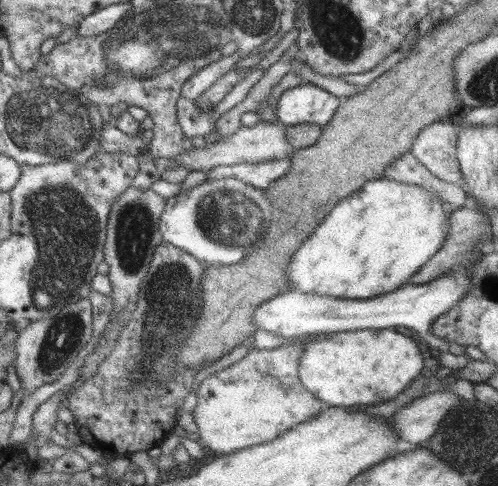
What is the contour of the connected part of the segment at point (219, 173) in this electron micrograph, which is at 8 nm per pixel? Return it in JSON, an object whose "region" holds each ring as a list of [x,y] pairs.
{"region":[[[290,156],[267,162],[237,163],[219,165],[204,172],[205,180],[219,180],[220,178],[236,178],[253,188],[271,188],[274,180],[279,178],[287,169]]]}

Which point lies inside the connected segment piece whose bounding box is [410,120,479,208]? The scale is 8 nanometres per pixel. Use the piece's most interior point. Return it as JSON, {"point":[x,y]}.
{"point":[434,147]}

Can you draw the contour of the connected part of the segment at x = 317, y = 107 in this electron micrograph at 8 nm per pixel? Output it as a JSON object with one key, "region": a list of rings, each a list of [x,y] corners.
{"region":[[[314,84],[296,85],[280,94],[276,103],[276,120],[284,126],[315,123],[322,127],[341,100]]]}

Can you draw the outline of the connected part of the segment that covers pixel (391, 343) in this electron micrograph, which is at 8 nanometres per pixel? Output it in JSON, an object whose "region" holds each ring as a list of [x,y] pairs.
{"region":[[[399,329],[343,331],[295,341],[303,344],[297,380],[328,407],[365,408],[388,402],[408,388],[424,367],[424,354],[417,343]]]}

